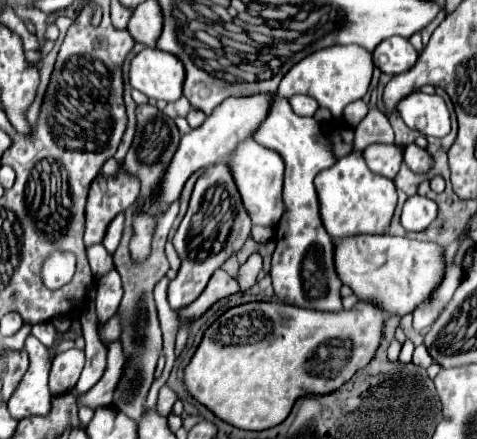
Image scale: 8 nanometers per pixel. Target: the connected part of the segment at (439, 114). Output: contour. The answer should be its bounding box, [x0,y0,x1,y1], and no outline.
[397,90,451,138]

